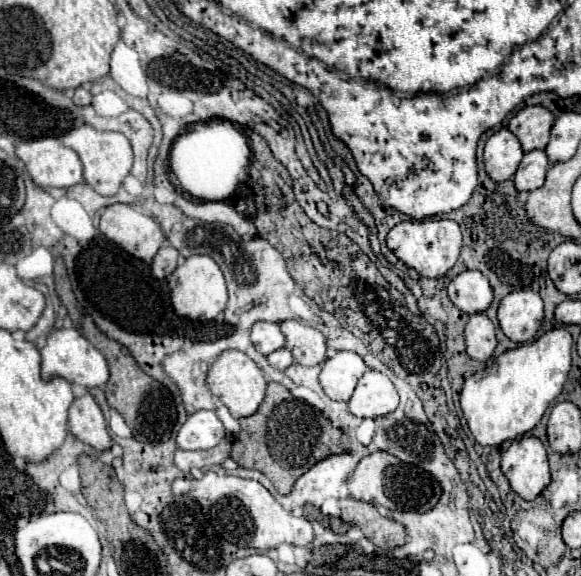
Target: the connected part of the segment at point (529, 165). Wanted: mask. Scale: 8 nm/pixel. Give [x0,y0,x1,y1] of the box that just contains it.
[514,150,548,192]

